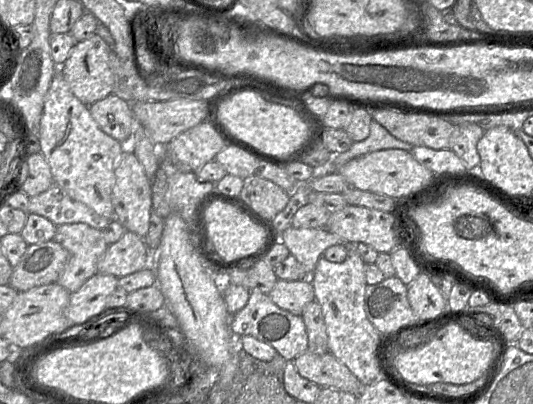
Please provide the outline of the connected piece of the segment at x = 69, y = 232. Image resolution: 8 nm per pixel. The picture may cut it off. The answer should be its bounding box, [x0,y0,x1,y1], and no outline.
[54,223,109,293]

